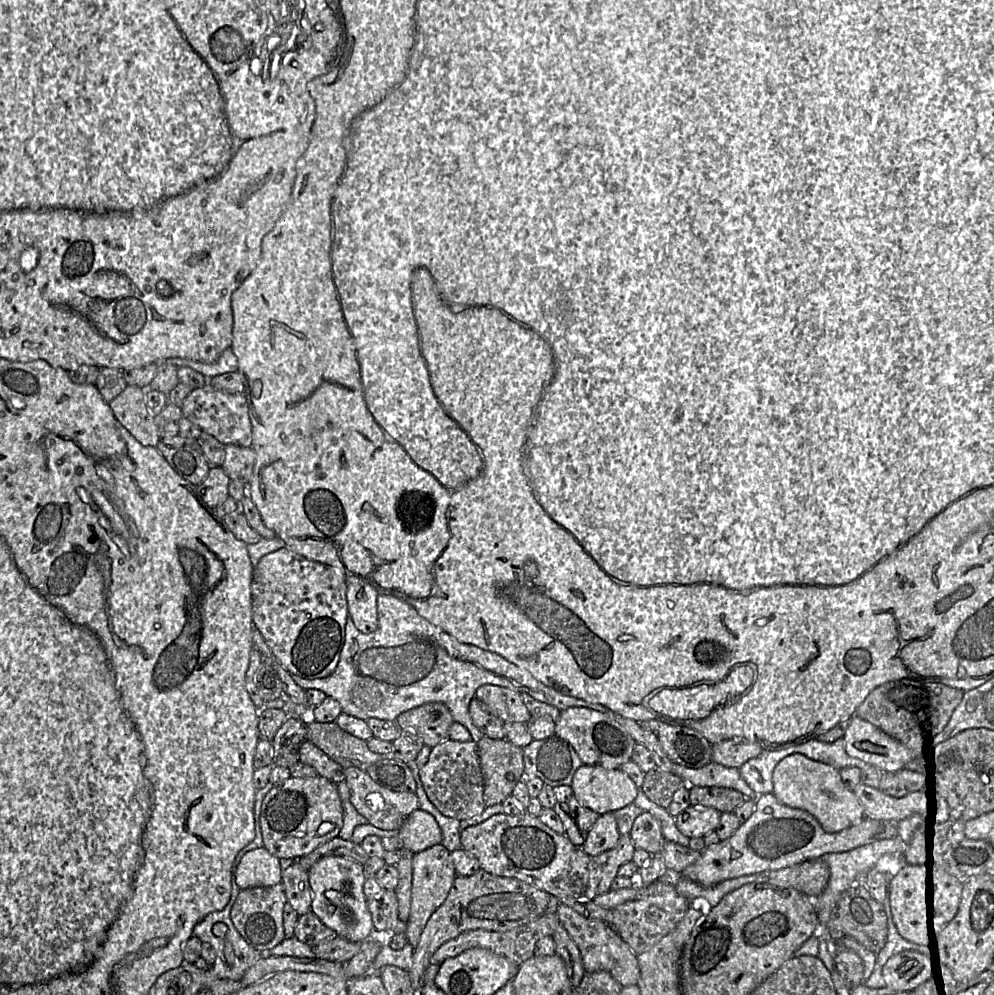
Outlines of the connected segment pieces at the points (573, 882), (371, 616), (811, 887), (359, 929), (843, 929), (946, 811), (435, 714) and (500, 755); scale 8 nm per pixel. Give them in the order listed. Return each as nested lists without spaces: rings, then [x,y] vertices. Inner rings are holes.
[[[629,834],[620,836],[614,848],[596,856],[590,856],[581,848],[576,848],[571,855],[569,872],[565,878],[558,881],[558,888],[578,900],[593,900],[596,896],[611,890],[611,884],[617,876],[619,867],[632,860],[634,851],[635,847]]]
[[[348,576],[345,582],[348,616],[360,632],[374,632],[378,628],[378,591],[357,577]]]
[[[821,858],[806,860],[795,866],[760,873],[767,874],[768,883],[779,887],[796,889],[811,899],[817,898],[822,893],[830,878],[829,867]]]
[[[343,856],[322,857],[309,870],[311,911],[337,936],[348,941],[365,942],[374,937],[372,917],[363,891],[366,878],[362,864]]]
[[[860,881],[840,895],[831,911],[827,928],[834,942],[851,937],[876,954],[886,944],[888,934],[887,916],[883,904],[877,902]]]
[[[862,783],[855,786],[852,791],[861,803],[864,817],[867,819],[897,823],[913,814],[918,814],[924,819],[932,820],[943,825],[957,825],[959,823],[964,823],[963,806],[950,794],[946,797],[930,796],[919,788],[904,797],[896,798],[884,793],[880,789]]]
[[[431,702],[401,713],[395,721],[402,730],[415,732],[424,745],[433,748],[449,739],[454,719],[443,703]]]
[[[483,736],[477,743],[486,807],[501,804],[519,781],[524,780],[522,748],[506,739]]]

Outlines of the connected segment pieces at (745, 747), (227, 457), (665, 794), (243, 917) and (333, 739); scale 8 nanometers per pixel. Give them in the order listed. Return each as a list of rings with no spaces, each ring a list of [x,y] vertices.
[[[724,740],[712,745],[712,762],[728,768],[740,768],[748,760],[763,752],[757,743]]]
[[[225,445],[224,458],[221,465],[230,480],[247,484],[252,476],[255,452],[252,447]]]
[[[656,768],[644,774],[640,791],[653,803],[667,809],[674,793],[684,784],[686,783],[680,777]]]
[[[282,882],[268,887],[241,889],[232,905],[230,917],[237,931],[250,946],[260,952],[270,952],[286,938],[283,927],[283,908],[286,903]]]
[[[307,722],[306,739],[321,749],[342,767],[365,769],[385,755],[372,752],[362,740],[338,726],[336,722]]]

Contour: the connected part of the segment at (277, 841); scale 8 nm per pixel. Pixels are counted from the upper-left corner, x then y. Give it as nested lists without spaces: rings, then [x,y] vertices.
[[[320,775],[290,777],[274,784],[263,799],[260,828],[264,847],[273,856],[298,859],[337,837],[343,826],[343,807],[337,784]]]

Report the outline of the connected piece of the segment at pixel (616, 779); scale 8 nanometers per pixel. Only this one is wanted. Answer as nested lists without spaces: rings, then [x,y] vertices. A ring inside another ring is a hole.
[[[582,765],[574,773],[571,785],[579,804],[599,815],[615,812],[633,803],[639,788],[620,769]]]

